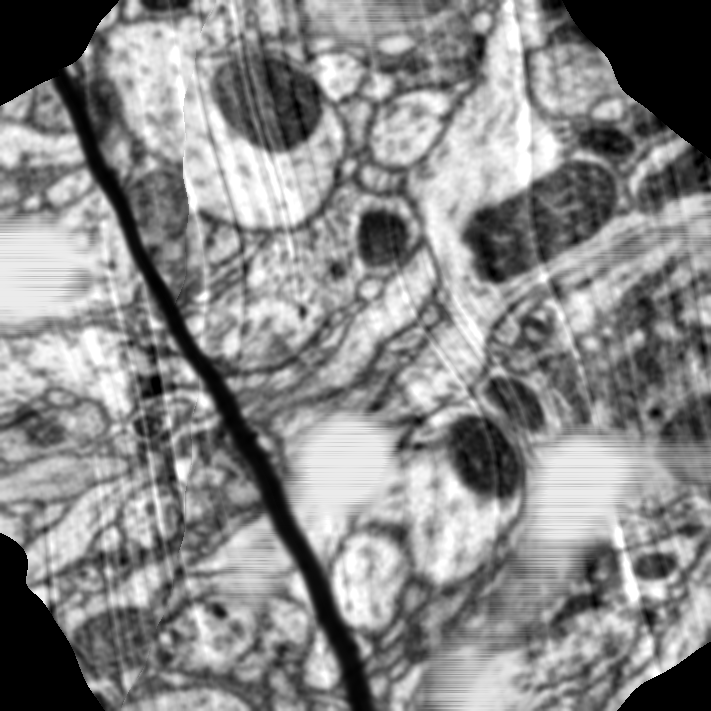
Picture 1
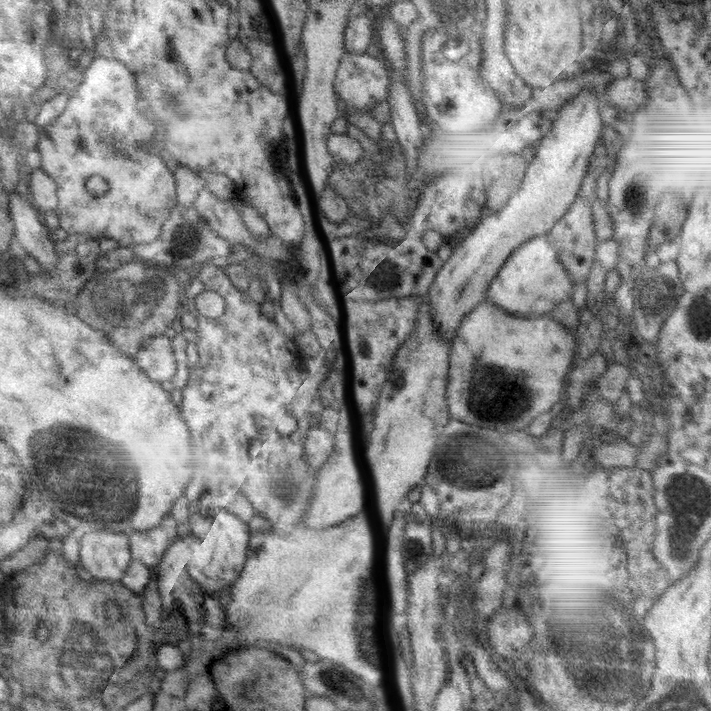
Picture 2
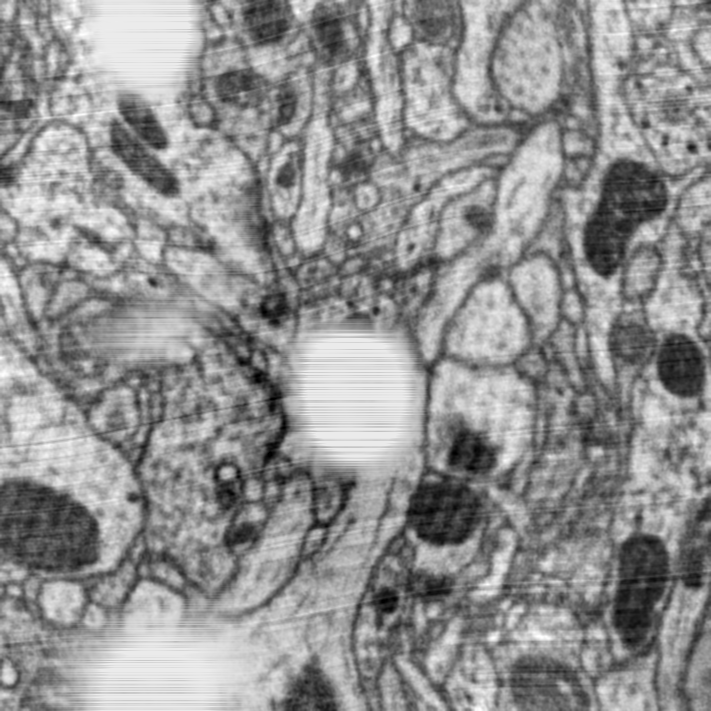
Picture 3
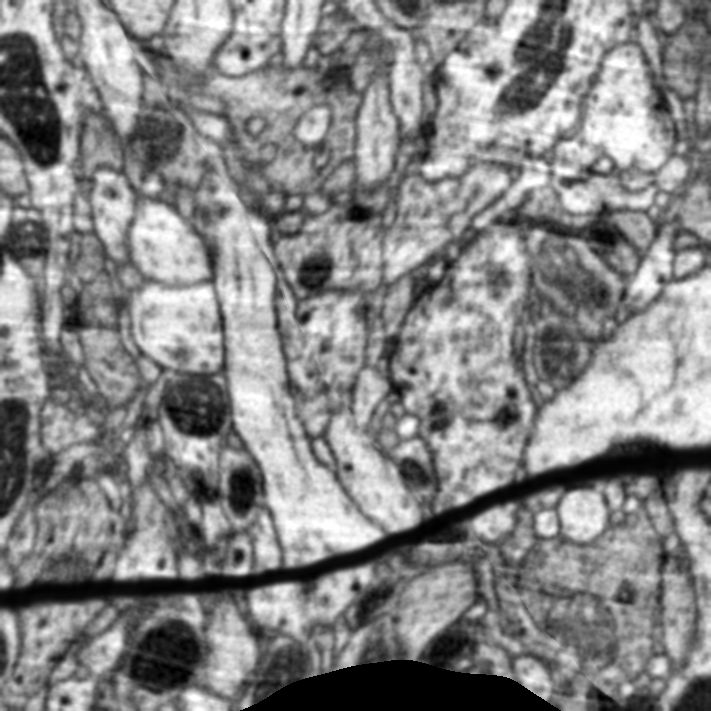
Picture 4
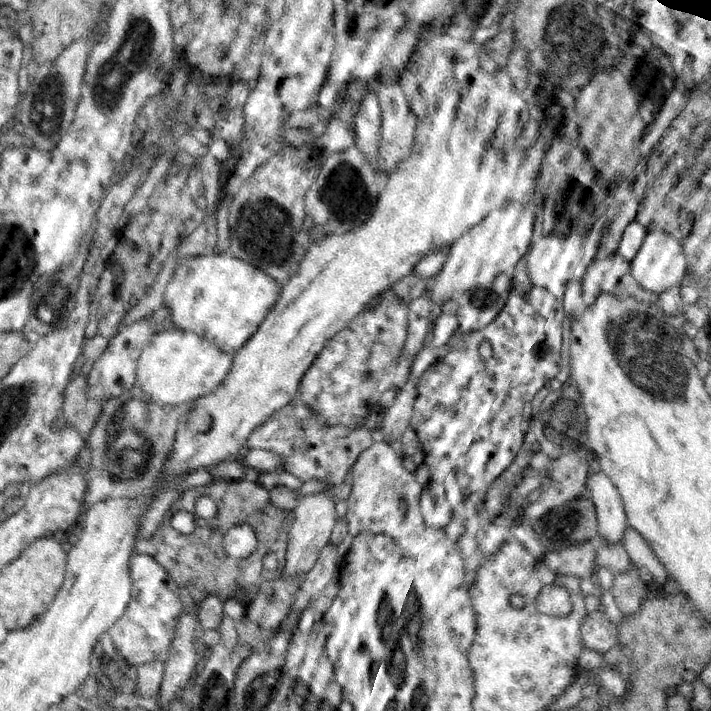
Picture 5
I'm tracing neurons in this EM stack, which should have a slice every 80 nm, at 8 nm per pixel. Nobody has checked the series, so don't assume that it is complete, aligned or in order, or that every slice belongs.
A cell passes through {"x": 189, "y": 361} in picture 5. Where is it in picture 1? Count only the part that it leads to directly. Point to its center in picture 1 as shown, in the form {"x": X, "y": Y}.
{"x": 366, "y": 585}

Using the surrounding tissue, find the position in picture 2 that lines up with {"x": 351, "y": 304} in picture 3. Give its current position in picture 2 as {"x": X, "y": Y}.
{"x": 354, "y": 276}

